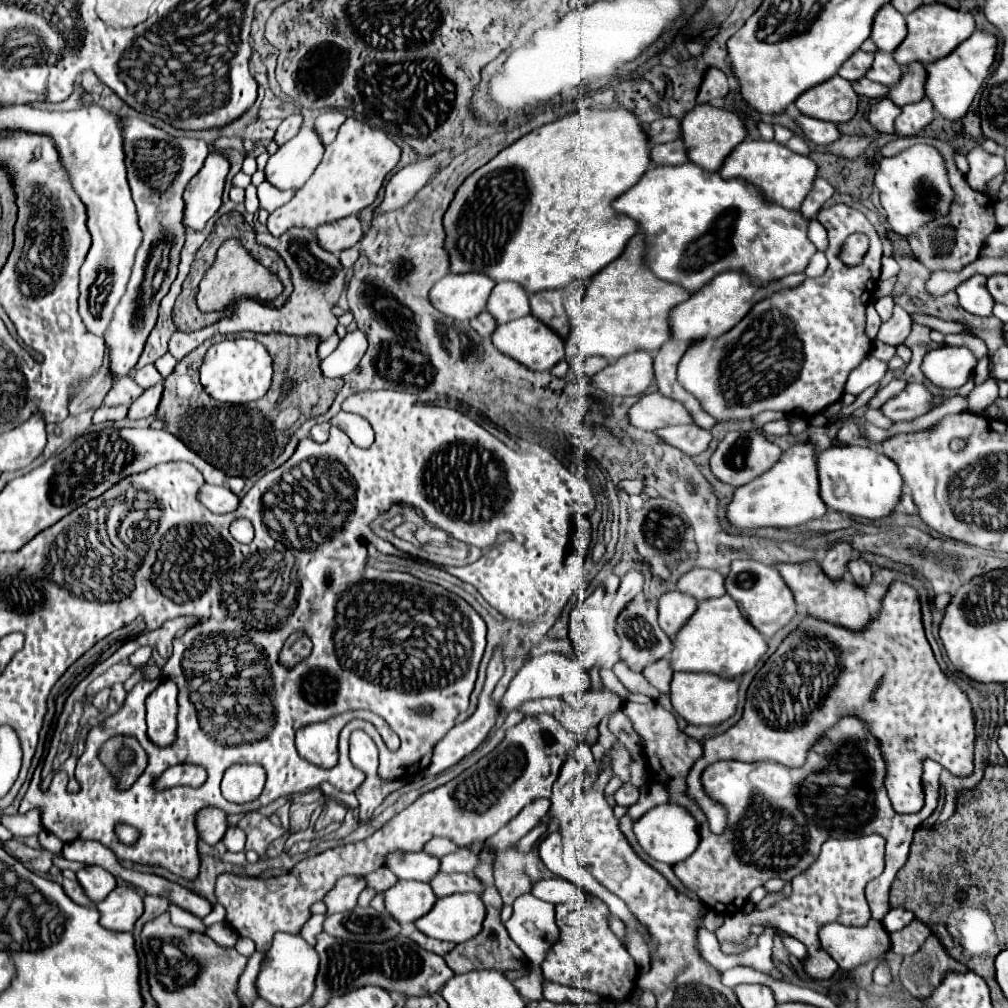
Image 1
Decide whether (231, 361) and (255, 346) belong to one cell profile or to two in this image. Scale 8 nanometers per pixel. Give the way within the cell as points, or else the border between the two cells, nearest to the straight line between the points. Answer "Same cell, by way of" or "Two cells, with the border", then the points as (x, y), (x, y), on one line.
Same cell, by way of (244, 354)

